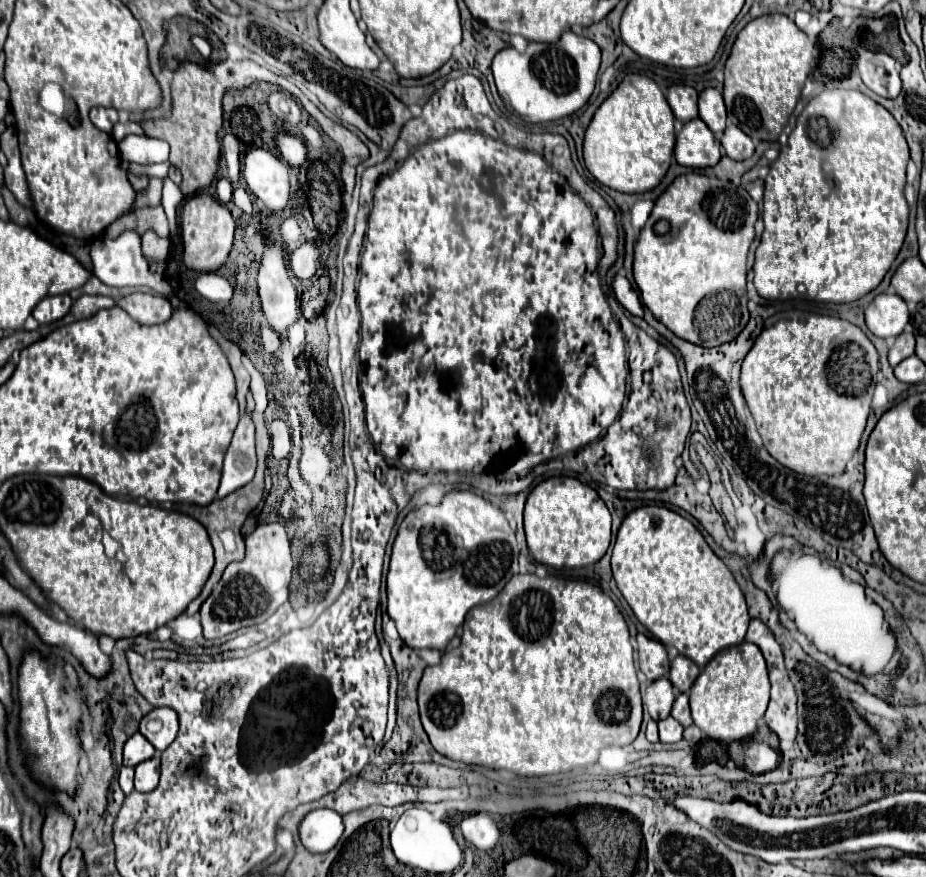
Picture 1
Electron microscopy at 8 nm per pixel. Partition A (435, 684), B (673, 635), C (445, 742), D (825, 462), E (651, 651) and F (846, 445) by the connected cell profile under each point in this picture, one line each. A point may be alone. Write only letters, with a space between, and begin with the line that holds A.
A C
B
D F
E

